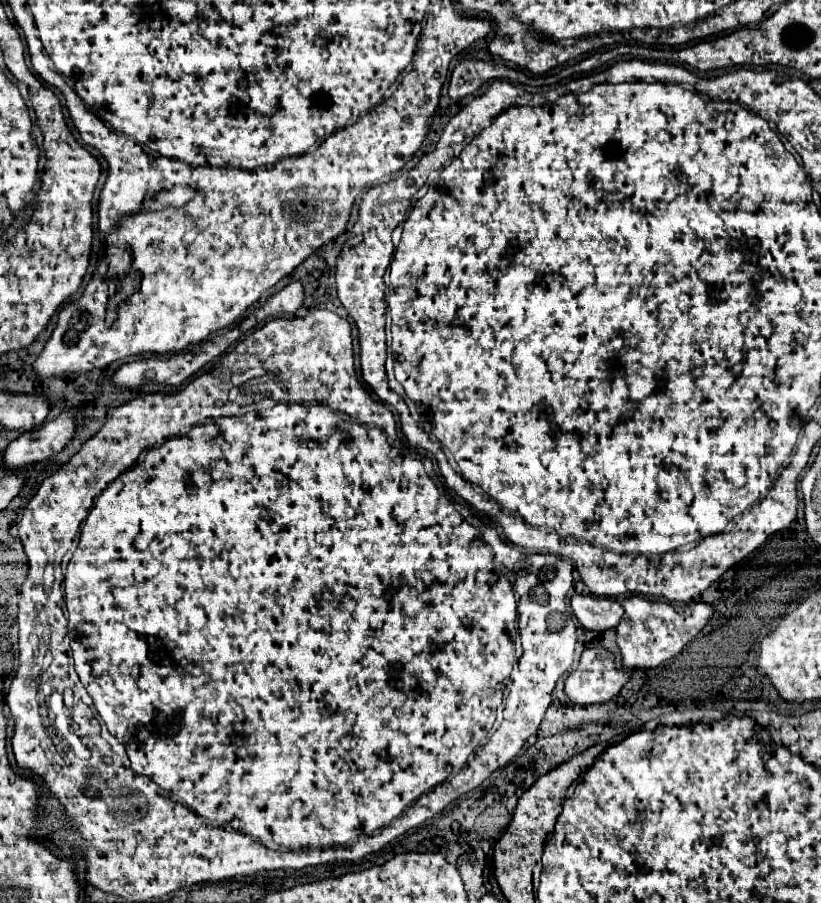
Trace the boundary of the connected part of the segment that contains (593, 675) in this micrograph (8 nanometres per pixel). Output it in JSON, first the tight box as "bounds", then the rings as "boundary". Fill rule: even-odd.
{"bounds":[565,648,629,704],"boundary":[[[589,648],[581,654],[579,666],[565,680],[565,694],[573,704],[601,704],[619,694],[629,674],[617,670],[615,656],[605,648]]]}

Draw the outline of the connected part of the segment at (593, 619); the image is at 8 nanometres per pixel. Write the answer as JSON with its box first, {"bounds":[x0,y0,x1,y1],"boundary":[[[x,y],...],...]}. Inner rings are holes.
{"bounds":[571,594,623,632],"boundary":[[[575,594],[571,598],[571,608],[577,620],[587,630],[595,630],[595,632],[615,628],[623,616],[623,606],[617,600],[609,600],[609,598],[593,598],[593,596]]]}

